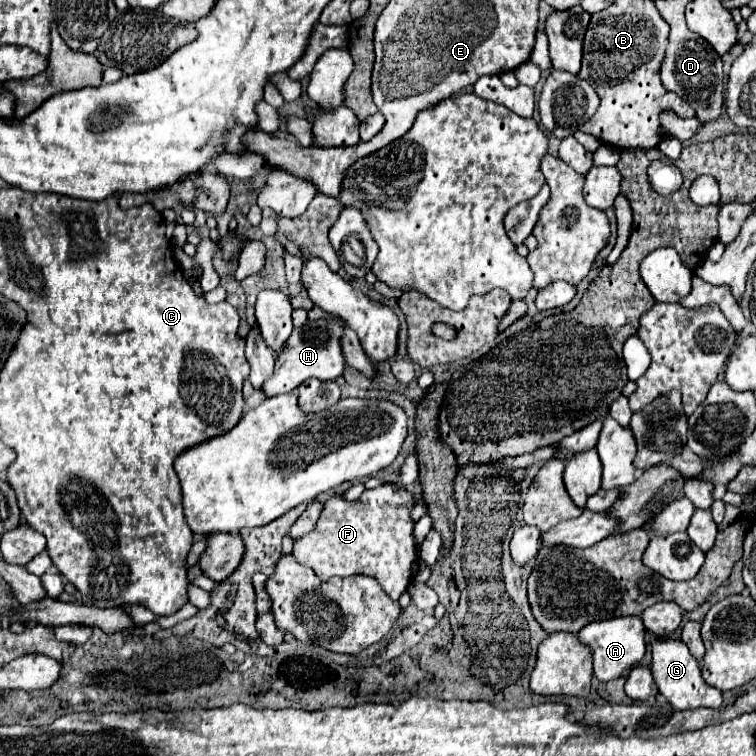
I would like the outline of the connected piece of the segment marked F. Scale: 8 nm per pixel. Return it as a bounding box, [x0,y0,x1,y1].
[293,483,417,601]

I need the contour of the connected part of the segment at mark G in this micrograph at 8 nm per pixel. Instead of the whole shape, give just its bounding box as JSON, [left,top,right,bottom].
[651,639,723,711]

